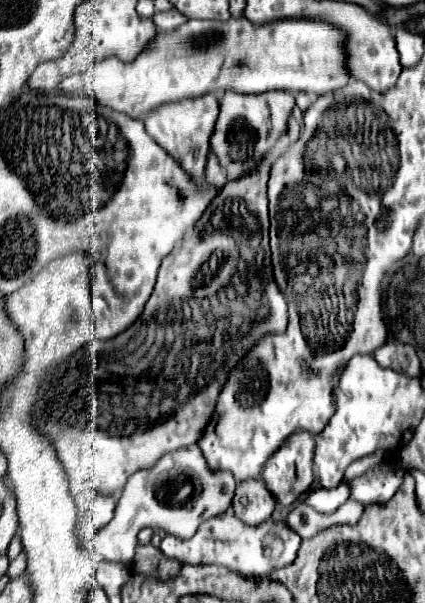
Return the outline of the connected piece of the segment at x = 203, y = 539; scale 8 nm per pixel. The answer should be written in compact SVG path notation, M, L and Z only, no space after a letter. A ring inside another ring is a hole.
M229 508L223 514L217 514L203 522L191 540L181 540L177 536L167 534L161 540L159 548L167 558L179 560L183 564L219 564L229 570L235 570L239 576L247 576L267 574L271 570L291 564L297 556L299 542L301 538L283 522L267 520L259 526L247 526L241 520L237 520L233 510Z

